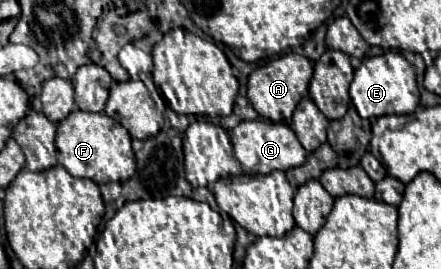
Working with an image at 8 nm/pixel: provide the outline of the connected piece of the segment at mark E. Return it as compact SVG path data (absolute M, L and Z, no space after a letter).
M395 51L365 59L363 65L355 71L355 79L351 83L349 95L357 113L363 119L373 119L383 115L407 115L413 113L419 105L419 89L417 89L413 65L401 53Z

